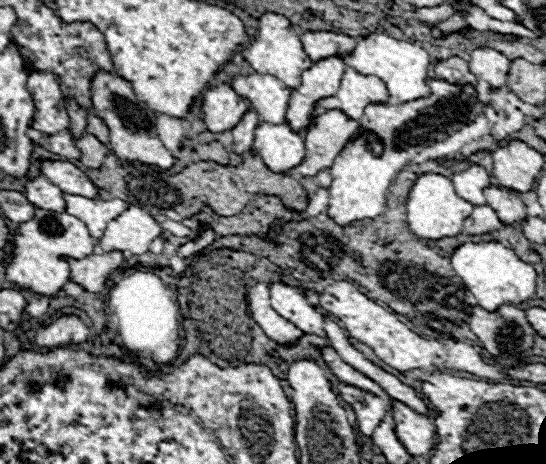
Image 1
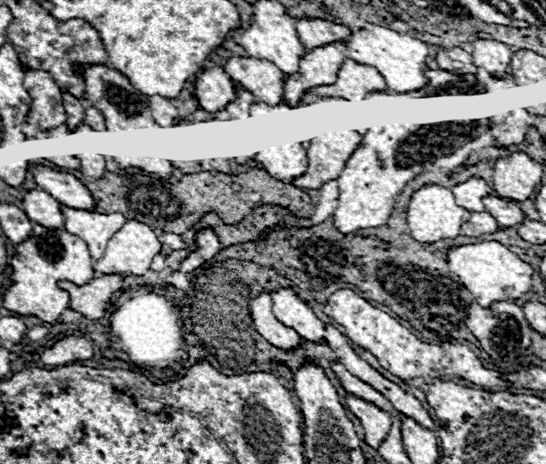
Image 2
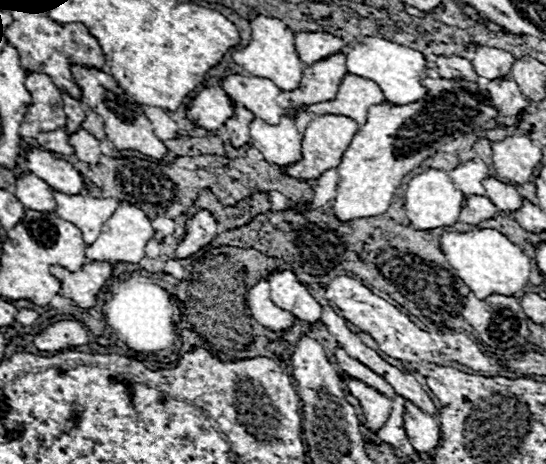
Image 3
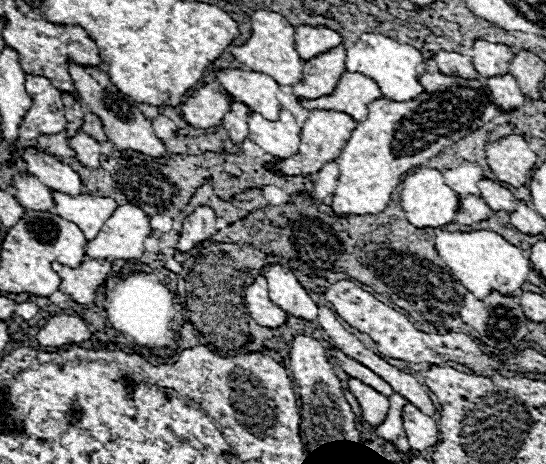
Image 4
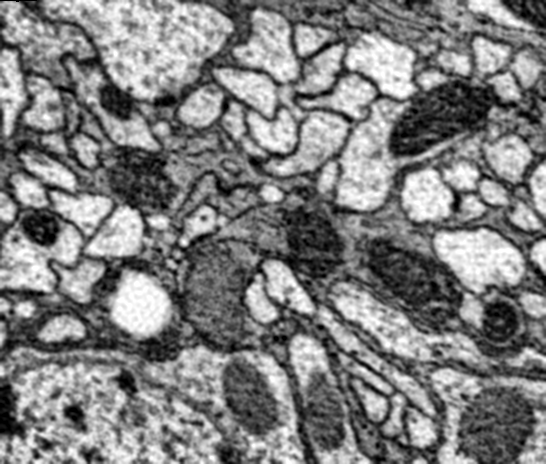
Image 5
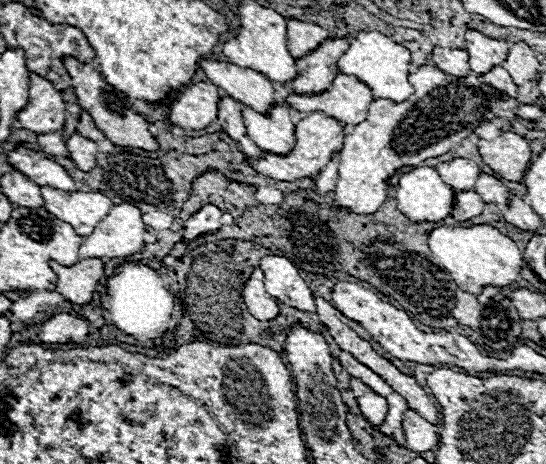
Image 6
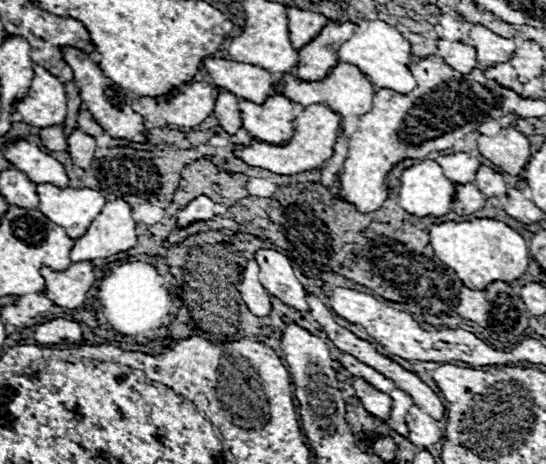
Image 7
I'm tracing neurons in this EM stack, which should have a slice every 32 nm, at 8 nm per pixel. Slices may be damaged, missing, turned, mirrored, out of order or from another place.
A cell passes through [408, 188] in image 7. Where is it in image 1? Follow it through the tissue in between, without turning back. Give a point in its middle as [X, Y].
[433, 209]

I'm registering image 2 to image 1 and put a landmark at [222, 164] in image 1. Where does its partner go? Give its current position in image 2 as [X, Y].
[226, 175]

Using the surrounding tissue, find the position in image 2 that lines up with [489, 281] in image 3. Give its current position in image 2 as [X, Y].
[490, 286]

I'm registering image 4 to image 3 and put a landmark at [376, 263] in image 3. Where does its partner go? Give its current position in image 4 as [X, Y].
[375, 266]

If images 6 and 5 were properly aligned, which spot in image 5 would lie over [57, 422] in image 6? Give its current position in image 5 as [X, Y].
[55, 419]

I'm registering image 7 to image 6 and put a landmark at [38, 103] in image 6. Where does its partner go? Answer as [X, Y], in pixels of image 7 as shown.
[41, 98]

